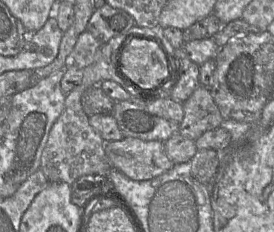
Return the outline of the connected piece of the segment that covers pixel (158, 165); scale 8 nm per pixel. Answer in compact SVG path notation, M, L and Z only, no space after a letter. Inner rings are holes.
M125 137L106 142L105 153L113 168L136 181L153 179L174 166L165 152L164 142L159 140Z

